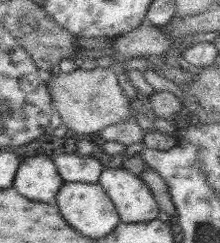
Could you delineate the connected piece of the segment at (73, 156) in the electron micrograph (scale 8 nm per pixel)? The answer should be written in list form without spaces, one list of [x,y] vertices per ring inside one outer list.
[[[66,153],[54,159],[59,175],[65,182],[97,184],[103,171],[99,160],[79,153]]]

